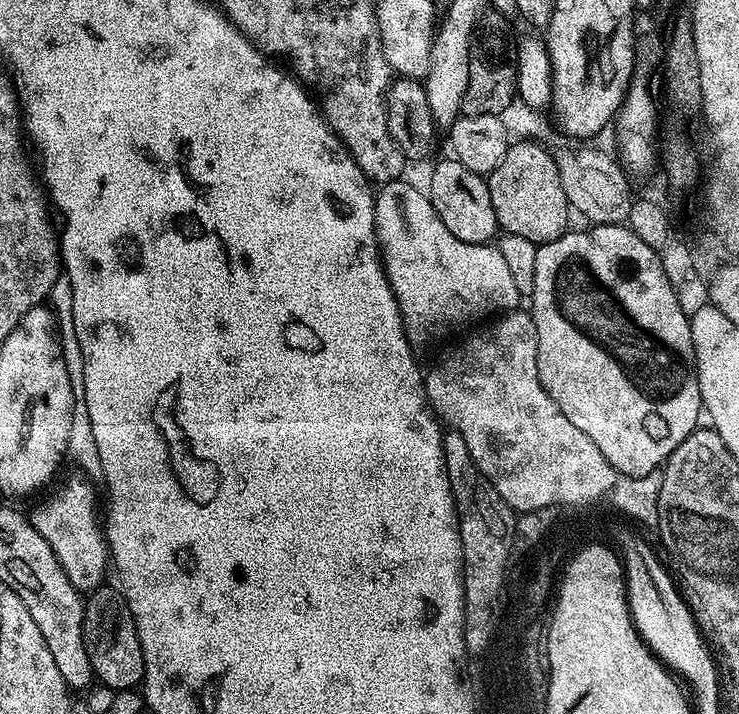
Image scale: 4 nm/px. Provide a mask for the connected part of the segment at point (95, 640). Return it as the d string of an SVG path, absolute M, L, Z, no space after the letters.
M97 591L91 597L93 600L87 601L84 610L84 641L88 647L92 671L95 679L112 688L113 693L139 689L144 682L144 659L134 618L119 591L104 591Z

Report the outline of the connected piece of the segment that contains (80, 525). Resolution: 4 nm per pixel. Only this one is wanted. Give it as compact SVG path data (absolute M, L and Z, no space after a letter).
M75 475L70 477L49 500L42 501L33 512L30 512L30 523L42 538L46 538L50 550L58 558L62 570L70 578L76 591L88 594L103 585L100 583L104 580L104 567L109 567L110 557L106 532L102 527L102 512L101 509L100 512L96 509L93 481L83 475Z

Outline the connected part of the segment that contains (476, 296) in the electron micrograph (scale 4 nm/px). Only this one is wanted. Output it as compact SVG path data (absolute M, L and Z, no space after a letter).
M401 178L379 185L374 199L384 273L394 290L409 341L440 336L451 328L519 309L522 297L499 247L454 238L427 195L406 181Z

